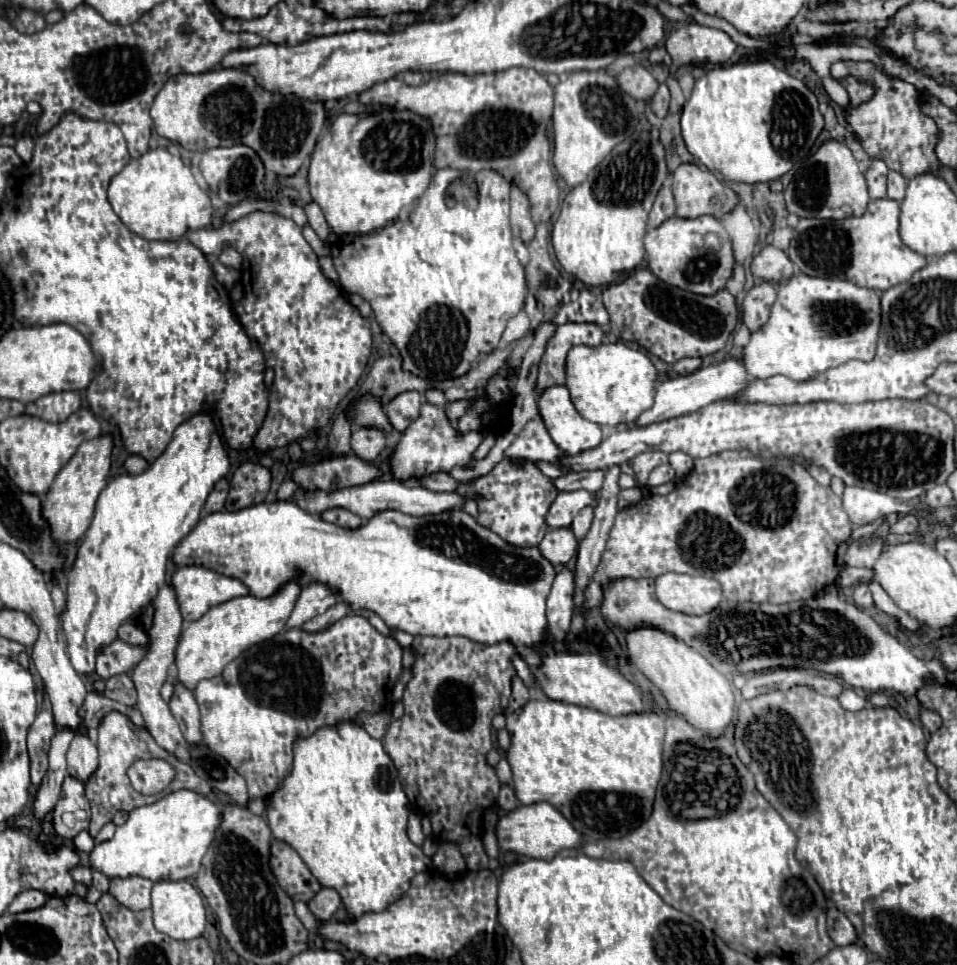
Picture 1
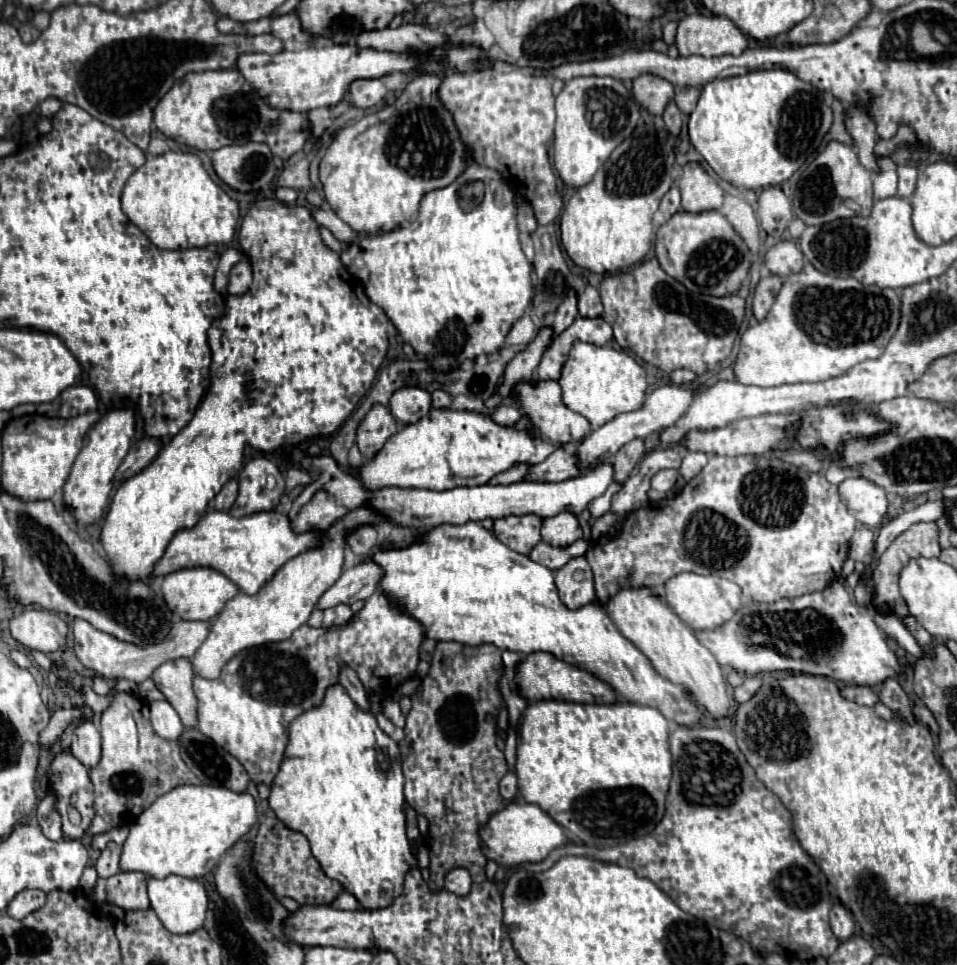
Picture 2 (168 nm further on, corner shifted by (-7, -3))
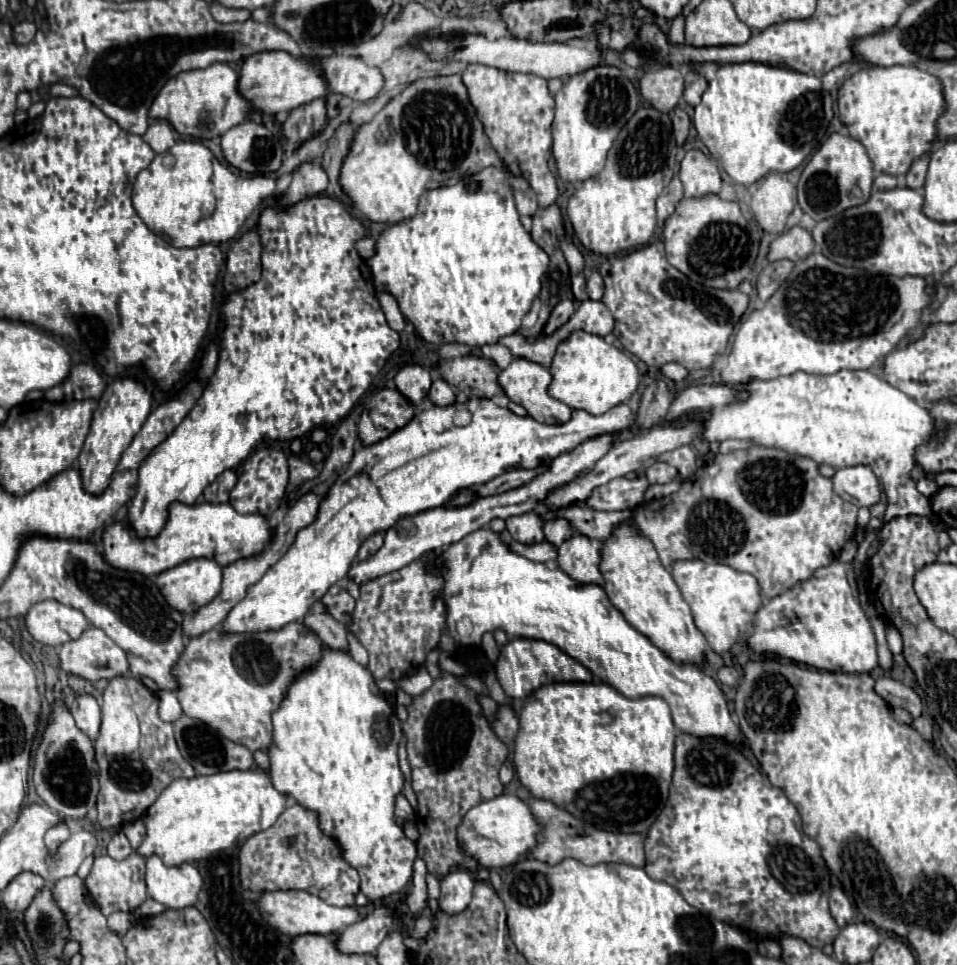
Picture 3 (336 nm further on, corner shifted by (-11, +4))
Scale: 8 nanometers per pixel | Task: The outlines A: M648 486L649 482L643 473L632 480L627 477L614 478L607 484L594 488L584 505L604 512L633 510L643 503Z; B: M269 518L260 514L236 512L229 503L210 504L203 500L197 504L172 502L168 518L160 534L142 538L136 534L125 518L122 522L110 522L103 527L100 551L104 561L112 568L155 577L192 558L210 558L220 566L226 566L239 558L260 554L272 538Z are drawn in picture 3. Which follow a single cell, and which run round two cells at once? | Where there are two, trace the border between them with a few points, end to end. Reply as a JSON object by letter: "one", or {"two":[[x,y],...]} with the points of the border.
{"A":"one","B":"one"}

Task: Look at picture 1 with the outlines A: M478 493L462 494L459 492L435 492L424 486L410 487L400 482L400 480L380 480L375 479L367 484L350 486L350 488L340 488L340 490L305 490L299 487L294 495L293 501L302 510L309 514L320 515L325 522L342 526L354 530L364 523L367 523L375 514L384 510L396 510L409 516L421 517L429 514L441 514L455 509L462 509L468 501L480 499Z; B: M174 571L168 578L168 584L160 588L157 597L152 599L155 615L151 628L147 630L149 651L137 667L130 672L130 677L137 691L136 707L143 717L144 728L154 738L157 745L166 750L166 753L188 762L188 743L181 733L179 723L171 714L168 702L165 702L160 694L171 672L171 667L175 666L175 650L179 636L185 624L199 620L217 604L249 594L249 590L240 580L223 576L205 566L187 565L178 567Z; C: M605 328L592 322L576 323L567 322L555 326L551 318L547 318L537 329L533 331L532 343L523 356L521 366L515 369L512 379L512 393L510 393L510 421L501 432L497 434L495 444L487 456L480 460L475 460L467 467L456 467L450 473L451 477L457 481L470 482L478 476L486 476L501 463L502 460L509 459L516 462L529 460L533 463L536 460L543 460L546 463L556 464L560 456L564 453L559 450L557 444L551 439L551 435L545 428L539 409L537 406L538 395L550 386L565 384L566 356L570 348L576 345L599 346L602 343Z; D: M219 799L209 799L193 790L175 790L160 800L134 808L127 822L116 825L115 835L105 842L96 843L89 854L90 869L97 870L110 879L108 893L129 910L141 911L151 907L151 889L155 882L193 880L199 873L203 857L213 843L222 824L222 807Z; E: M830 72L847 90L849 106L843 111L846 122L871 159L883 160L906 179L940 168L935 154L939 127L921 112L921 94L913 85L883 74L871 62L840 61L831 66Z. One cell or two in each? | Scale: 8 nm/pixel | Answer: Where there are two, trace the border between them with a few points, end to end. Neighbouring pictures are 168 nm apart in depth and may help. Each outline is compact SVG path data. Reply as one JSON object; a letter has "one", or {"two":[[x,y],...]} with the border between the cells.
{"A":{"two":[[320,515],[325,509],[330,507],[342,507],[352,511],[363,523]]},"B":{"two":[[168,584],[174,591],[178,611],[185,623]]},"C":{"two":[[557,326],[546,343],[537,367],[535,391],[538,394]]},"D":{"two":[[109,878],[141,875],[153,883]]},"E":{"two":[[838,81],[849,74],[867,80],[876,89],[873,97],[856,109],[849,106]]}}

